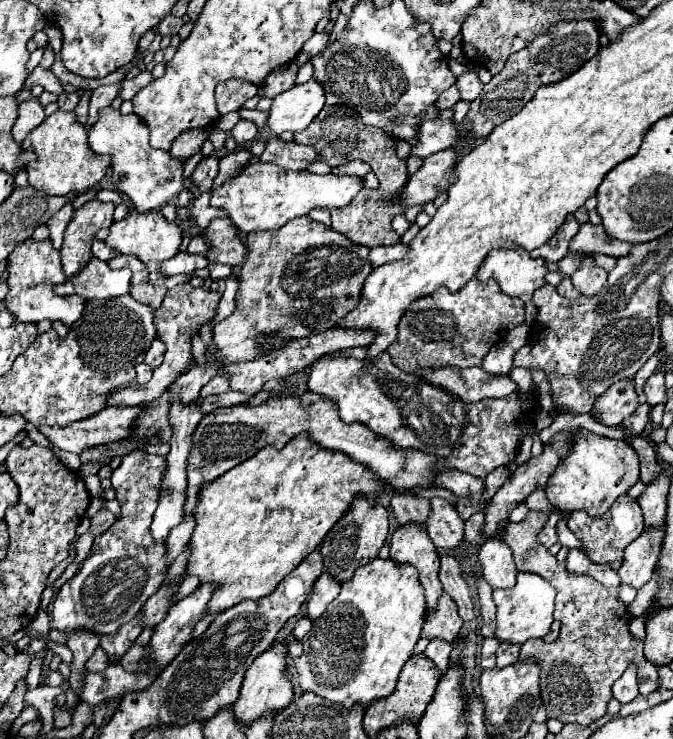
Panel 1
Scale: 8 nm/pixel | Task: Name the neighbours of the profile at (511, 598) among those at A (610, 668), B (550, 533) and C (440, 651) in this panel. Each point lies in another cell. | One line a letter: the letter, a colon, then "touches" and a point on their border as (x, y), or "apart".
A: touches (549, 583)
B: apart
C: apart

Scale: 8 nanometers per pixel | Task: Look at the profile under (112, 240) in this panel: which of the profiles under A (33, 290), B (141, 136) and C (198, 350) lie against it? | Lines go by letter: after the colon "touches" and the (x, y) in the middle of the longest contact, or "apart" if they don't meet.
A: apart
B: touches (146, 211)
C: apart

